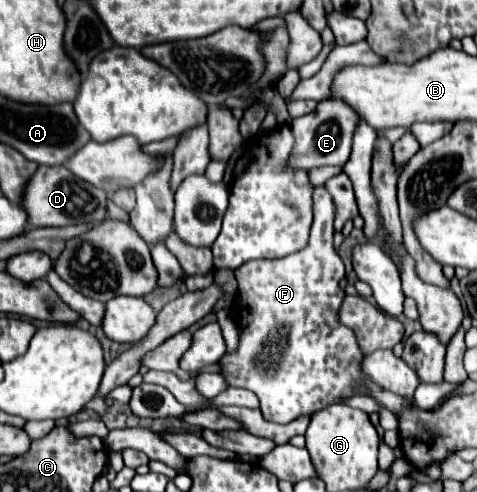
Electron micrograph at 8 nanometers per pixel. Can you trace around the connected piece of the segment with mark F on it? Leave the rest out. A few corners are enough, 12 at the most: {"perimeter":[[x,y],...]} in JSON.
{"perimeter":[[335,201],[305,249],[235,271],[229,387],[291,423],[363,381]]}

